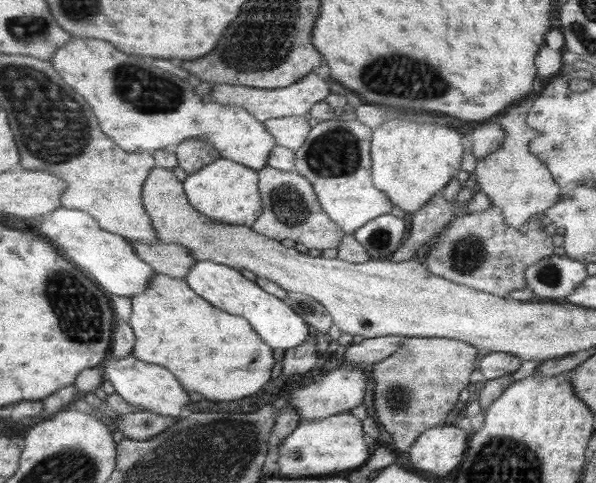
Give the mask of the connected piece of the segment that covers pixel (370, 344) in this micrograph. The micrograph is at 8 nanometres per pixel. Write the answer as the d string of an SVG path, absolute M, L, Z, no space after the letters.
M385 335L375 338L364 338L359 344L350 343L344 354L344 362L376 365L390 357L410 337L405 335Z

